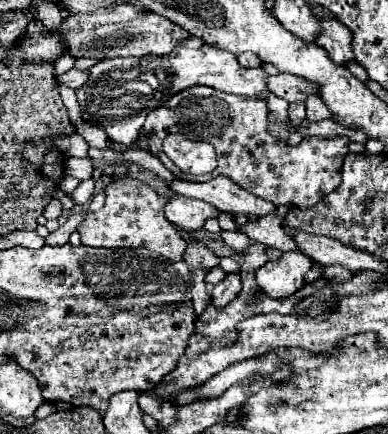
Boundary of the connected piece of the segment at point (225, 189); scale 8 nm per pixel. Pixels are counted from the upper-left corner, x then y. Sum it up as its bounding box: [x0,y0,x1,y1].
[168,177,276,217]

